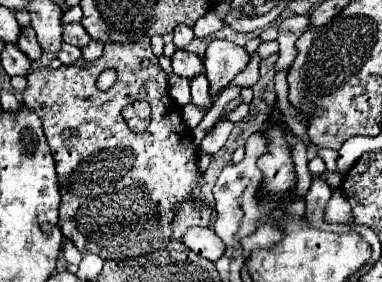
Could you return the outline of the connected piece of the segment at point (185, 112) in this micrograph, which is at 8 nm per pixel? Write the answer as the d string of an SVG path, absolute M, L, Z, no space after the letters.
M188 104L182 108L182 118L188 124L188 128L196 128L204 116L206 116L206 112L202 112L200 108L194 108L194 104Z

